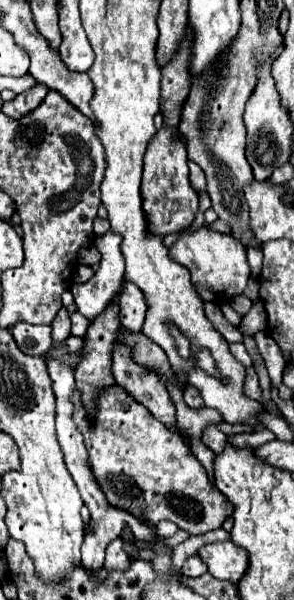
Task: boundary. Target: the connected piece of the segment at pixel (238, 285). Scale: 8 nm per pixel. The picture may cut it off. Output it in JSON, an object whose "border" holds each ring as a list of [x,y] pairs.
{"border":[[[201,227],[195,233],[183,233],[179,241],[169,249],[169,253],[175,261],[179,261],[183,267],[189,269],[191,281],[203,301],[211,303],[227,301],[231,297],[241,295],[247,287],[251,275],[251,267],[247,263],[247,251],[233,235],[223,235]]]}

